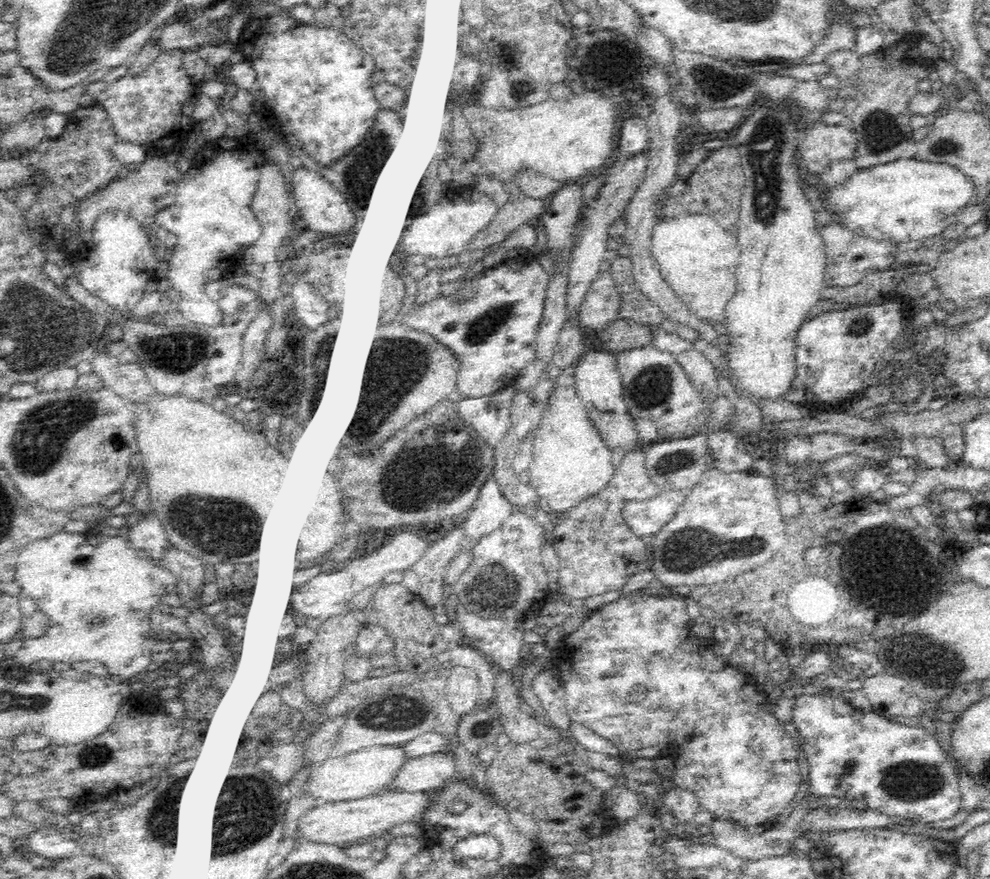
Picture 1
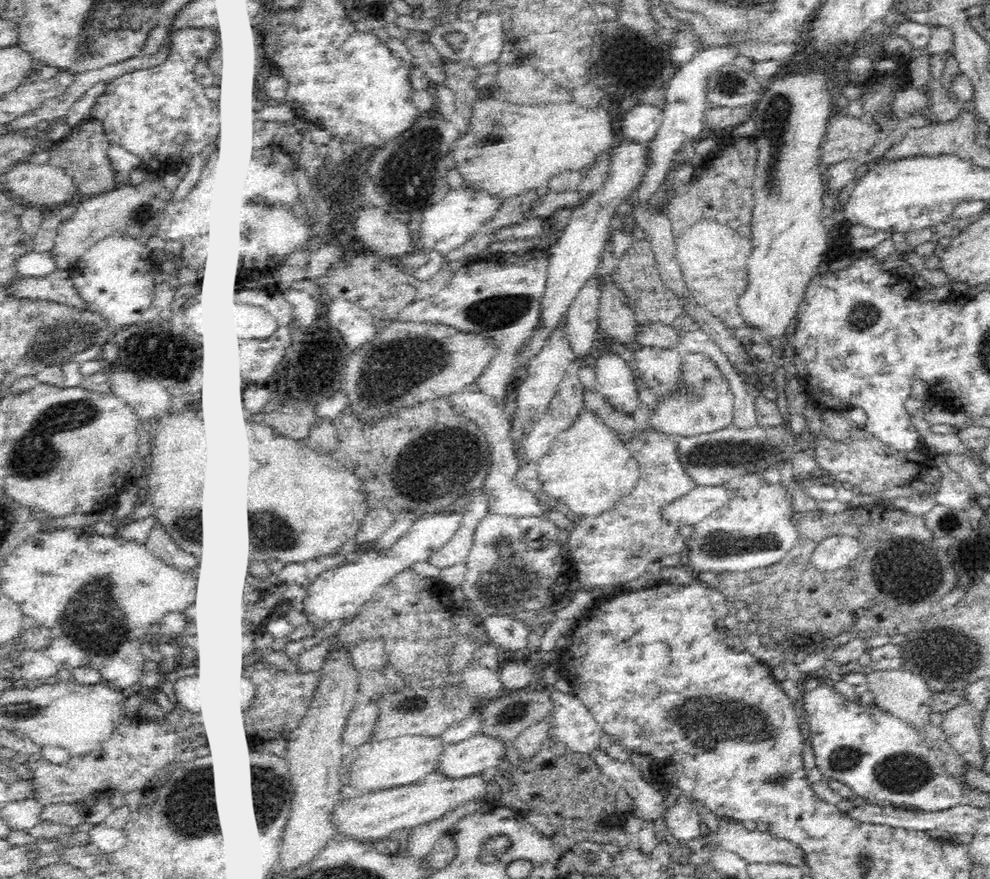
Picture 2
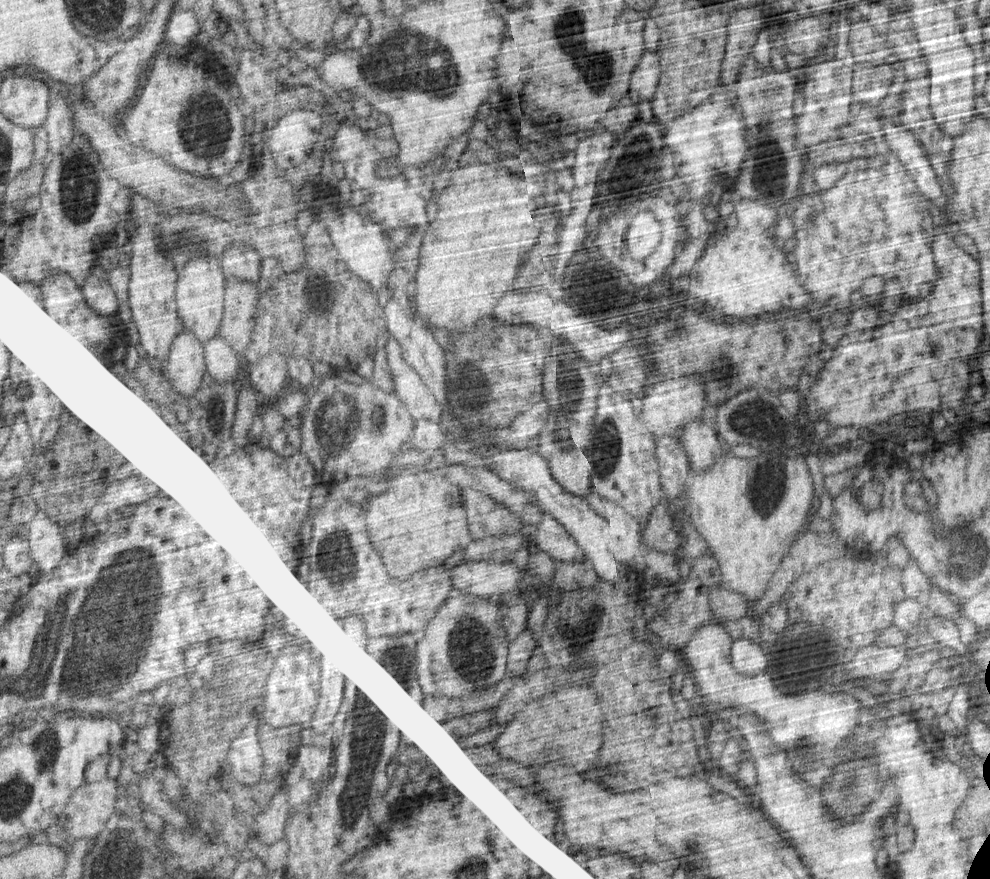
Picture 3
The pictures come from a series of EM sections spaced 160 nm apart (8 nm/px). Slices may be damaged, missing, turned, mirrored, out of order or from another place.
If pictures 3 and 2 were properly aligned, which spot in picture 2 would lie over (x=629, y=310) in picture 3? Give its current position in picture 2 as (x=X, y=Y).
(x=322, y=314)

